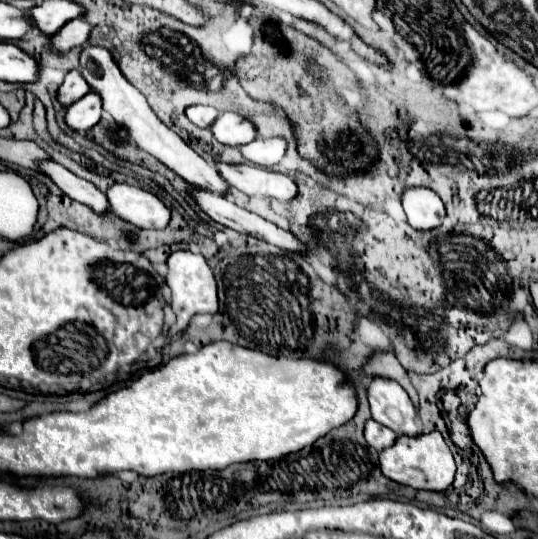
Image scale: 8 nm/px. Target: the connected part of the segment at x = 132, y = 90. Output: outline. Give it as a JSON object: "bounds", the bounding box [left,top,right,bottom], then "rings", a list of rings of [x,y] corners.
{"bounds":[81,46,229,196],"rings":[[[99,46],[83,48],[81,74],[87,80],[87,84],[91,86],[91,90],[95,90],[103,98],[103,110],[109,112],[115,118],[115,122],[127,130],[127,136],[131,138],[131,142],[137,144],[137,148],[155,156],[159,162],[163,162],[169,170],[179,174],[189,184],[205,188],[215,194],[221,194],[221,196],[229,194],[229,184],[217,174],[217,170],[213,170],[179,134],[175,134],[171,128],[167,128],[155,116],[155,112],[149,108],[145,96],[123,78],[121,70],[117,68],[109,50],[99,48]]]}

